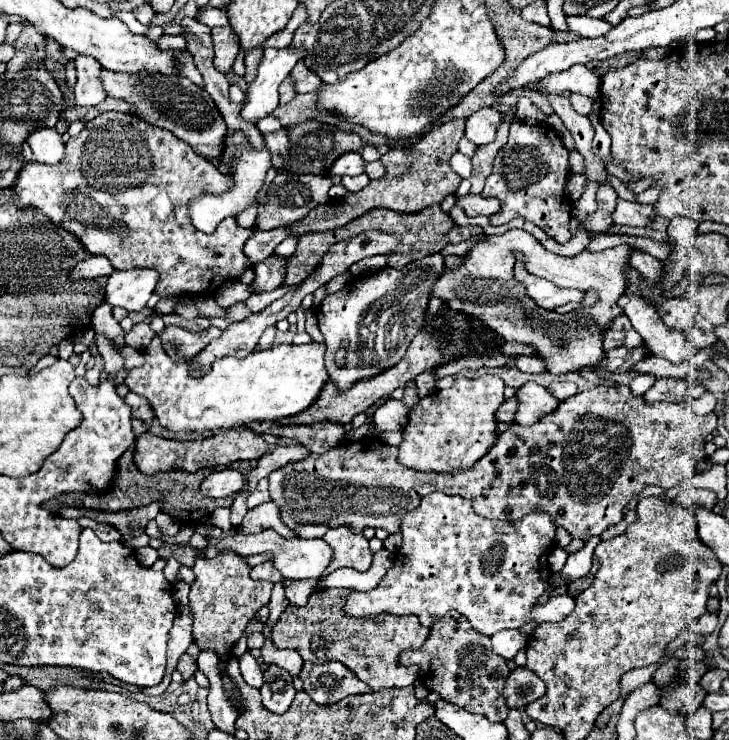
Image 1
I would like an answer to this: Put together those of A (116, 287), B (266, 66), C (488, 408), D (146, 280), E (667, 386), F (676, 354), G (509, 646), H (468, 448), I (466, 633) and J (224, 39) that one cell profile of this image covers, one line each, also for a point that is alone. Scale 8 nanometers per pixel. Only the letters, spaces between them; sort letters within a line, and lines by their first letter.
A D
B
C H
E
F
G
I
J

